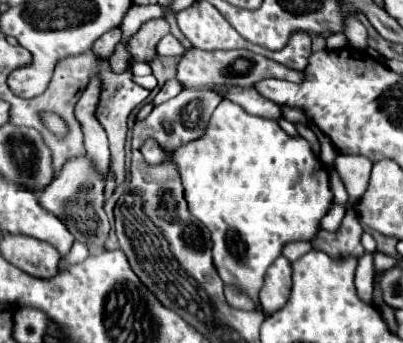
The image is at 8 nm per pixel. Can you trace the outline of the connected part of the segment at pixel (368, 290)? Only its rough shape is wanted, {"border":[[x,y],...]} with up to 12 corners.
{"border":[[373,253],[359,257],[355,287],[371,303]]}

